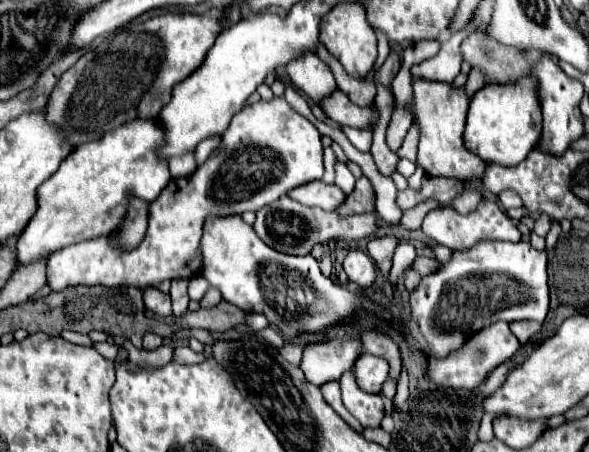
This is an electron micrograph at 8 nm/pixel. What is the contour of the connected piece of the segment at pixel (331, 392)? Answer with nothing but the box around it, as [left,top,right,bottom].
[320,382,364,432]

